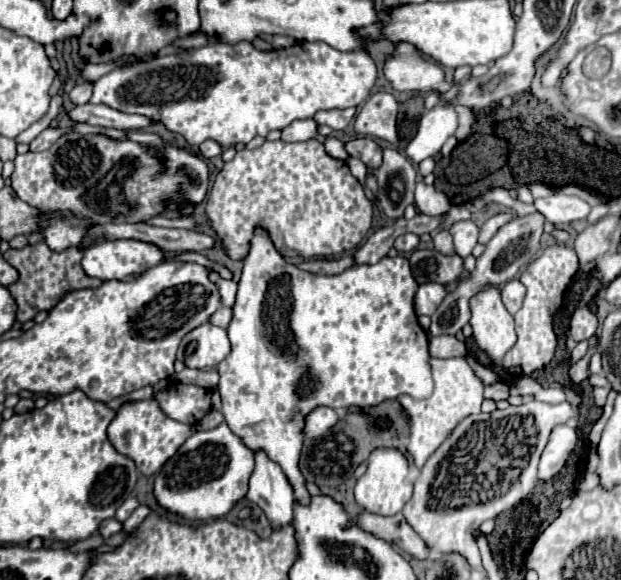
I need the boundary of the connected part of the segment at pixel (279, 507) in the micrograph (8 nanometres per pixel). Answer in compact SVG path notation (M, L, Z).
M255 454L255 470L249 480L249 502L257 504L273 530L285 528L293 522L293 488L277 464L265 460L265 454Z

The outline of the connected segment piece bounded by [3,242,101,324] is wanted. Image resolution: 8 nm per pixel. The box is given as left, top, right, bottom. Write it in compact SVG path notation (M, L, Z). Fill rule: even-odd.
M45 242L35 244L35 246L29 244L29 246L21 248L21 250L9 248L3 254L3 258L9 264L13 264L13 268L17 268L17 272L19 272L19 282L9 286L9 292L11 292L11 296L17 302L15 320L21 322L21 324L29 322L37 312L53 308L53 304L57 304L57 300L69 290L99 288L101 280L99 278L91 278L91 276L87 276L83 272L81 256L83 256L81 248L67 248L63 252L53 252L53 250L49 250L49 246Z

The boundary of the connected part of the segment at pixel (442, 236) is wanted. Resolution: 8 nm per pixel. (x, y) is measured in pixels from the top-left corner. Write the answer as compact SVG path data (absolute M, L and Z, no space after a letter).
M441 230L435 238L433 238L433 242L435 242L435 250L437 252L441 252L441 254L447 254L447 256L453 256L453 238L451 238L451 234L449 234L449 230Z

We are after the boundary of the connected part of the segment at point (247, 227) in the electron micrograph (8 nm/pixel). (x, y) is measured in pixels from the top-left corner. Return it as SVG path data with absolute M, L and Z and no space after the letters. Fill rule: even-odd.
M277 140L277 142L263 142L263 144L261 144L259 148L255 148L255 150L247 150L247 148L245 148L245 150L239 150L233 160L225 162L225 166L221 168L221 172L217 174L217 178L215 178L215 182L213 182L213 188L211 188L209 194L207 194L207 210L205 210L205 214L207 214L207 220L209 220L211 228L213 228L215 234L217 234L219 246L221 246L223 250L226 250L225 254L227 254L231 260L237 260L237 262L239 262L239 260L245 260L249 253L250 241L256 228L263 228L263 230L269 234L273 246L277 248L277 252L279 252L283 258L305 258L305 260L309 260L309 258L329 258L329 256L337 256L337 254L343 254L343 252L349 252L349 250L357 248L357 246L361 244L361 240L367 236L369 228L371 228L373 204L367 200L361 182L349 172L349 166L347 166L343 160L331 158L331 156L325 152L325 148L323 148L323 144L321 144L319 140L307 140L307 142L297 142L297 144L287 144L287 142L283 142L283 140ZM227 178L269 178L269 180L229 180L229 188L227 188Z

